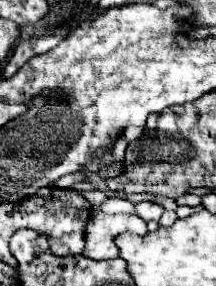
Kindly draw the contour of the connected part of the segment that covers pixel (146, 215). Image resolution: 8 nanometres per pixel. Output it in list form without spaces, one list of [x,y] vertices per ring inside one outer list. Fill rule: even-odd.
[[[143,201],[143,203],[137,203],[135,205],[135,213],[137,215],[141,215],[141,219],[145,219],[145,221],[159,221],[159,217],[161,217],[161,213],[163,213],[165,209],[161,207],[161,205],[155,205],[155,203],[151,203],[151,201]]]

